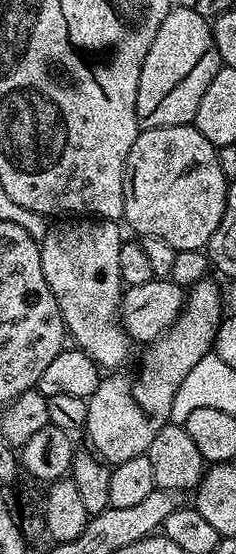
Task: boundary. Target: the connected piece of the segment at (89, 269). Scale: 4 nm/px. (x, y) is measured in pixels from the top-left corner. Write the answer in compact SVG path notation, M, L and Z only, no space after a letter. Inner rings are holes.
M68 218L56 225L51 225L46 237L40 243L40 259L47 286L54 293L62 312L65 329L79 349L87 352L101 369L119 369L128 358L132 341L127 330L119 320L120 299L123 297L124 285L119 271L119 253L124 236L120 234L121 226L113 219Z

